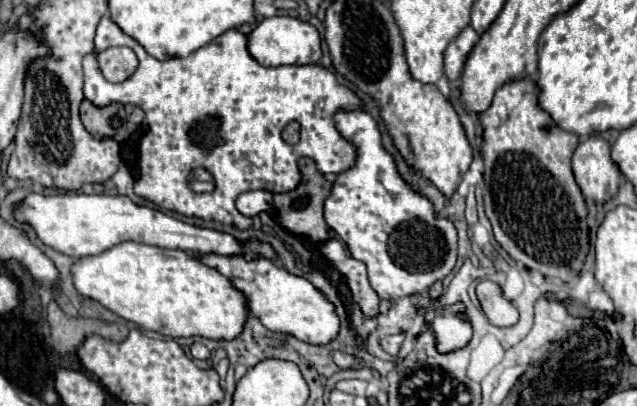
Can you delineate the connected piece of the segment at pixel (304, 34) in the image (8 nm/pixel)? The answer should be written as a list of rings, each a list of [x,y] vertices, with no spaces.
[[[274,16],[262,20],[248,36],[248,50],[262,66],[292,66],[292,64],[316,64],[322,58],[322,40],[318,30],[292,16]]]

